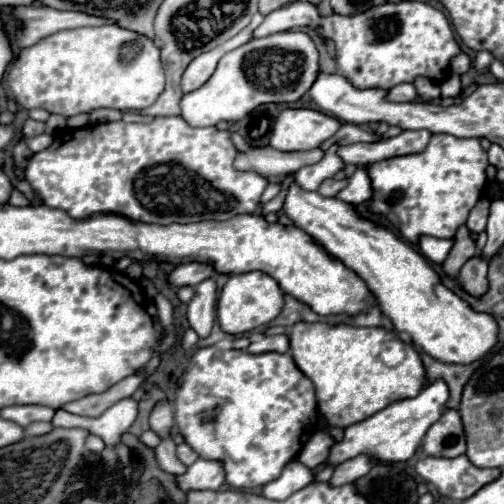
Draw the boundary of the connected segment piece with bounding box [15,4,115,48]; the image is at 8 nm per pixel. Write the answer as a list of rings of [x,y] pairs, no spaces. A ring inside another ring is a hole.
[[[17,6],[15,16],[23,22],[23,30],[17,34],[21,48],[33,46],[45,36],[51,36],[61,30],[71,30],[79,26],[103,26],[115,24],[115,20],[105,20],[101,16],[89,16],[85,12],[61,12],[49,6]]]

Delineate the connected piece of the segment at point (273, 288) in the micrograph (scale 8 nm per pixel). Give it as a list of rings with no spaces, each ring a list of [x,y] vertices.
[[[259,270],[245,274],[231,274],[219,294],[217,320],[227,334],[243,334],[277,318],[281,308],[283,308],[283,290],[279,288],[275,278]]]

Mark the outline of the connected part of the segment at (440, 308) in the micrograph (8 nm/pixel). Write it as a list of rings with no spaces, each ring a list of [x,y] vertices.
[[[297,182],[289,184],[283,212],[329,254],[357,272],[375,294],[381,312],[393,322],[395,330],[409,334],[411,342],[435,360],[445,364],[471,364],[495,350],[499,340],[495,316],[475,312],[463,298],[443,286],[431,264],[385,226],[363,218],[351,204],[303,190]]]

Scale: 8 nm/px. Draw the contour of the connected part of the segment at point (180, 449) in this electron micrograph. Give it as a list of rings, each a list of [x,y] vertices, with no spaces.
[[[179,444],[177,446],[177,458],[185,464],[185,466],[191,466],[199,456],[193,452],[193,448],[189,448],[187,444]]]

